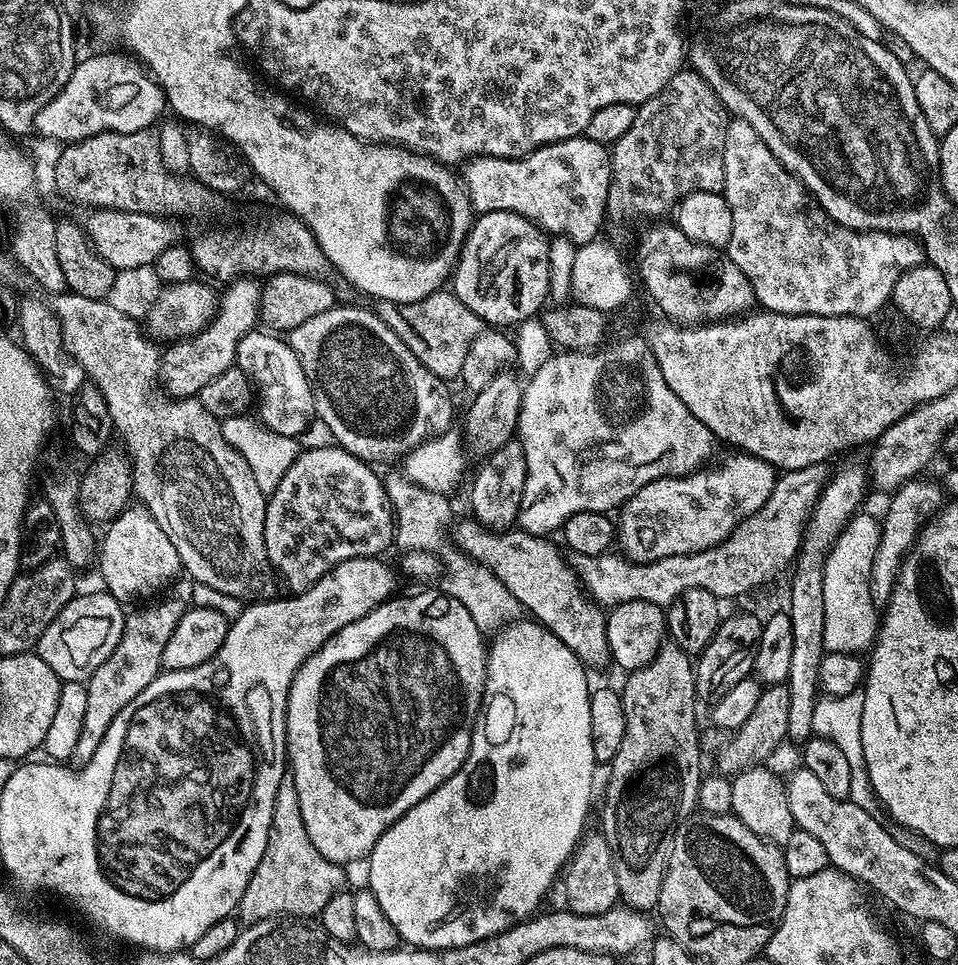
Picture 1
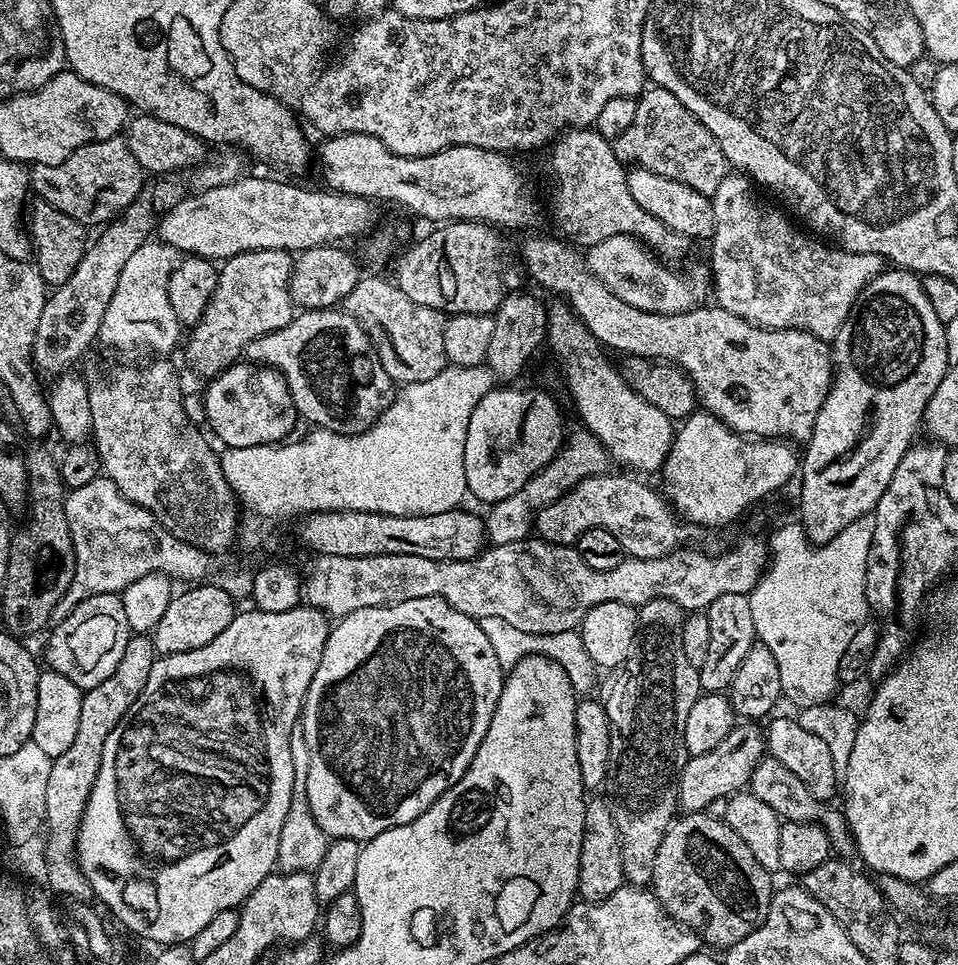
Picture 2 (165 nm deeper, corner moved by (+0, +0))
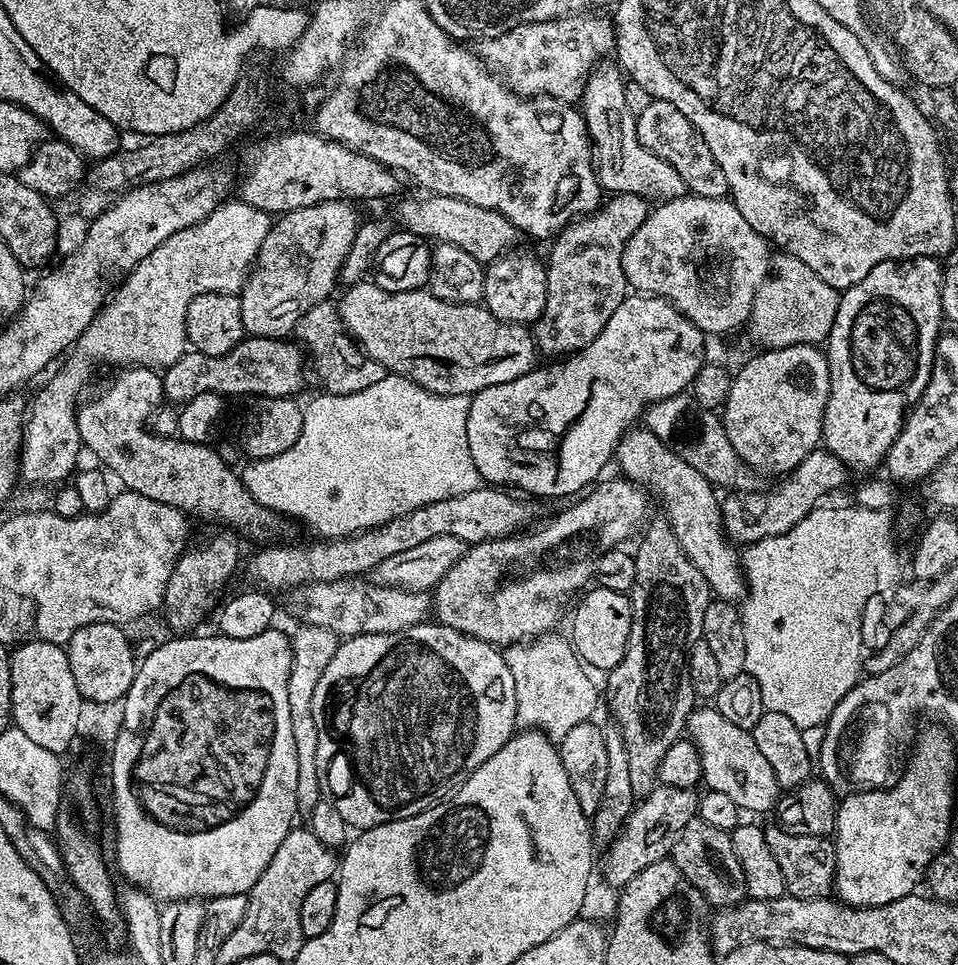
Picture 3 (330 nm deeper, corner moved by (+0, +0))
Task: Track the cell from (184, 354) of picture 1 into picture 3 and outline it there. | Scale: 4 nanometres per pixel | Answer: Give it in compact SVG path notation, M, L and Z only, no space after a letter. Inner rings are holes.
M327 200L283 213L273 223L256 255L255 267L238 293L248 336L287 337L311 307L332 296L342 262L362 223L356 208L351 200Z

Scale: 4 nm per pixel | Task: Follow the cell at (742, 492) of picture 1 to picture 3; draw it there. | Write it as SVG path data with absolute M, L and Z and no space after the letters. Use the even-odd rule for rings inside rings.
M791 344L785 348L760 350L740 368L740 373L731 377L728 397L722 407L724 429L730 446L755 472L794 472L798 462L806 458L821 443L822 418L830 394L830 370L828 357L817 345Z

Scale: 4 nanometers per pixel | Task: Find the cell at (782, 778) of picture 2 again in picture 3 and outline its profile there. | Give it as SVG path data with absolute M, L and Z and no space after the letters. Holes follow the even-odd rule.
M696 706L688 716L686 736L698 750L700 775L711 791L728 795L745 813L771 813L775 809L778 785L774 770L770 770L766 758L754 746L751 732L734 726L734 722L726 722L715 706Z

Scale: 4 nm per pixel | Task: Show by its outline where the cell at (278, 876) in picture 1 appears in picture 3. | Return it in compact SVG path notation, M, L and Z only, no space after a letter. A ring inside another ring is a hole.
M305 624L297 627L296 633L291 633L292 669L288 679L288 693L290 694L290 726L294 734L294 754L298 758L298 794L296 807L301 813L310 814L314 806L322 799L320 792L320 747L318 746L318 726L314 722L312 703L314 702L314 686L318 686L318 678L330 666L330 658L334 658L338 647L338 638L330 630L322 626Z

